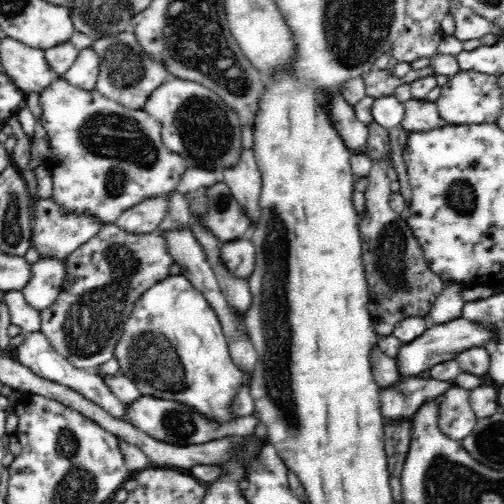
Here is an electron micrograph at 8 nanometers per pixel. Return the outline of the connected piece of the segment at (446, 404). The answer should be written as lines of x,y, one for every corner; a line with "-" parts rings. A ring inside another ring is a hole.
454,384
435,398
440,430
450,440
464,440
476,426
478,418
470,406
469,396
468,389

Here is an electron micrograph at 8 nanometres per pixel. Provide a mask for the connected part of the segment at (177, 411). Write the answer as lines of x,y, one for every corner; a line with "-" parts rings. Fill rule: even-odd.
140,396
140,400
134,400
128,404
128,420
136,428
148,434
160,442
167,442
174,446
188,446
204,444
217,438
234,436
246,437
254,433
254,427
259,422
256,414
237,417
226,424
208,422
205,416
198,414
194,408
173,400
162,400
153,396

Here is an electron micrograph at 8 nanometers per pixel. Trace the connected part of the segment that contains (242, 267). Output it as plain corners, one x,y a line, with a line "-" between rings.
252,239
224,242
220,250
220,257
228,270
240,278
248,279
256,268
256,247

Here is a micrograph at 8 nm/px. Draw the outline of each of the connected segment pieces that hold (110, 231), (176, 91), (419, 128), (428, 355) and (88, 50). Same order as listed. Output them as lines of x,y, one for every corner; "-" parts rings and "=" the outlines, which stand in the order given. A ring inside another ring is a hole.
112,223
104,226
100,234
82,243
74,252
66,256
65,261
68,265
66,268
68,274
62,292
58,294
52,306
40,311
42,313
41,333
45,334
51,346
76,368
92,371
96,364
104,364
115,357
117,344
124,334
126,322
134,312
136,302
148,288
168,278
171,275
170,268
178,260
172,257
168,239
162,235
162,232
132,233
=
170,78
151,92
143,110
160,122
164,145
184,157
188,169
231,167
242,154
238,114
216,92
194,80
=
411,99
404,103
406,113
401,126
410,133
431,132
448,124
441,118
435,103
426,100
=
460,316
444,324
433,326
426,330
422,336
418,336
412,342
404,344
396,363
398,363
398,369
400,369
402,376
409,377
420,374
424,370
430,370
432,366
436,366
441,362
453,360
456,356
472,348
487,348
486,344
490,344
490,342
494,346
500,343
502,338
502,336
498,336
497,323
482,325
482,323
=
86,47
79,50
76,60
70,69
63,74
62,79
70,85
84,90
93,90
96,87
100,73
100,55
94,47

